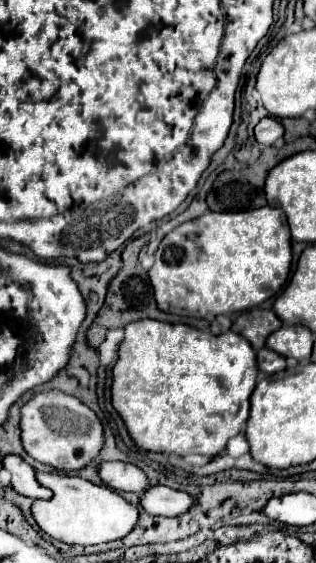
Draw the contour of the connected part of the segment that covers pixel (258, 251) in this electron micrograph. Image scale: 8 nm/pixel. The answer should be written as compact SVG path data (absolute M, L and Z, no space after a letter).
M266 205L260 209L236 213L206 211L202 217L182 223L162 239L156 251L154 267L150 269L150 283L154 289L156 303L162 311L204 319L208 315L216 317L226 313L240 313L274 297L288 281L290 263L290 229L286 225L286 215L282 213L282 209Z

